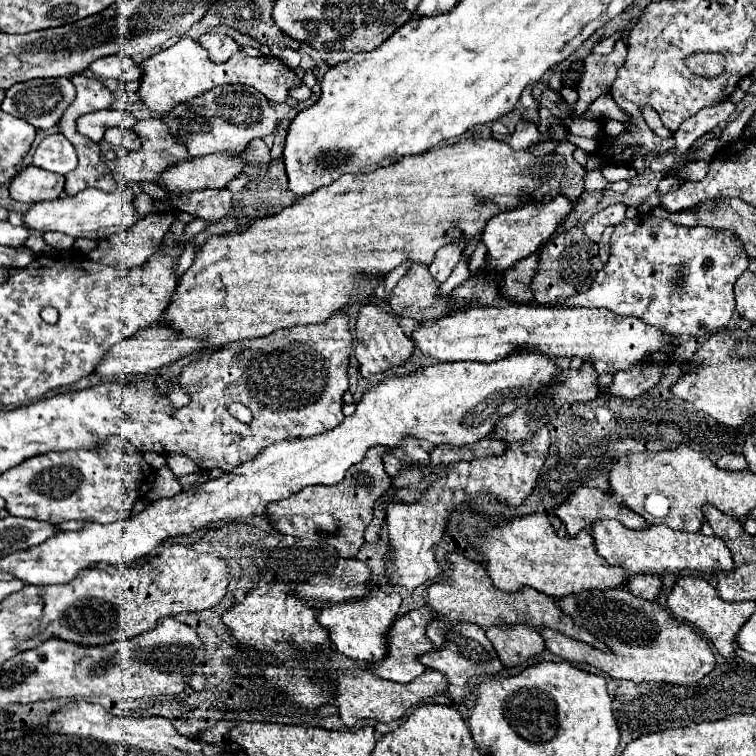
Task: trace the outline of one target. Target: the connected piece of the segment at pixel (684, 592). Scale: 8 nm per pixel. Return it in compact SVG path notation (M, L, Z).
M681 578L675 586L673 586L673 592L669 594L667 598L667 604L671 608L671 612L675 616L679 616L681 620L697 626L711 642L713 646L719 650L721 656L725 658L735 658L737 654L737 634L741 630L741 626L747 622L747 618L753 614L755 610L755 602L753 600L747 600L747 602L737 602L737 604L731 604L731 602L725 602L717 590L703 578Z

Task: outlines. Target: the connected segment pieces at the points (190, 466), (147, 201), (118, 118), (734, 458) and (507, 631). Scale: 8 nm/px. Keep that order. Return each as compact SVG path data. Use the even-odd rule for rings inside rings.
M173 452L171 456L167 456L167 464L169 464L169 468L173 470L173 474L177 478L181 478L185 474L201 474L201 476L207 476L205 470L201 470L189 456L183 456L183 454L175 454Z
M145 192L137 194L137 196L135 196L135 208L137 208L137 210L143 214L143 216L147 216L149 212L153 212L153 210L155 210L153 198L151 198L149 194L145 194Z
M101 110L101 112L91 112L91 114L85 114L83 118L79 118L77 122L77 130L95 140L95 142L101 142L103 134L107 128L111 126L121 126L125 130L131 130L135 126L137 118L131 114L131 112L121 112L121 110Z
M725 454L715 464L719 468L723 468L723 470L745 470L745 466L747 466L745 458L743 456L737 456L737 454Z
M495 626L487 630L487 638L507 668L527 662L545 650L541 634L527 630L527 626Z

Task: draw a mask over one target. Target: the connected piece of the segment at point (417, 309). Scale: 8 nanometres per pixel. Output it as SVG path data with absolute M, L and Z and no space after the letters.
M411 266L399 280L389 300L394 314L418 322L441 318L451 310L447 298L439 298L439 282L429 274L427 266Z

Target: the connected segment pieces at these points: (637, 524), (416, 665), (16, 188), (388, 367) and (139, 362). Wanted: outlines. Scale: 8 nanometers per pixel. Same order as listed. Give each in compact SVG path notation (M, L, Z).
M579 488L563 506L555 508L555 514L567 528L569 536L575 536L579 530L591 528L595 520L617 520L631 530L643 530L647 522L625 506L619 506L611 500L611 494L601 492L597 488Z
M427 606L413 610L405 616L399 616L395 620L395 630L391 630L391 654L387 654L387 658L383 662L373 664L373 672L379 674L381 678L387 678L387 680L393 680L393 682L411 682L417 676L421 676L427 670L427 666L423 666L419 662L419 656L435 650L433 642L425 634L425 630L427 630L427 626L433 618L437 618L437 614Z
M27 166L19 178L15 178L9 184L9 196L17 202L45 202L45 200L55 200L61 196L65 184L65 176L47 172L37 166Z
M363 304L357 316L355 324L357 332L357 346L355 346L355 358L359 362L359 372L363 378L369 378L373 374L391 372L403 364L407 364L413 358L415 346L411 340L403 334L401 326L397 324L397 318L393 314L387 314L375 304Z
M159 322L159 324L151 326L151 328L139 330L135 336L131 336L123 344L117 344L115 348L111 348L107 358L95 368L95 372L101 374L101 376L111 376L111 374L113 376L115 374L145 374L145 372L149 372L153 368L171 364L175 360L181 360L183 356L191 356L191 354L201 352L205 348L207 348L207 340L205 338L183 336L179 330Z

